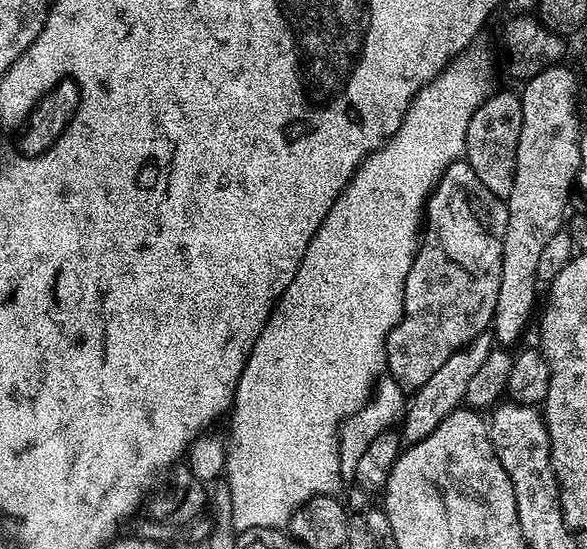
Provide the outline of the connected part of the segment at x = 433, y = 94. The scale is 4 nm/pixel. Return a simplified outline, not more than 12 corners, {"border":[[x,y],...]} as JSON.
{"border":[[466,50],[330,207],[239,377],[233,526],[338,494],[425,202],[495,84]]}

